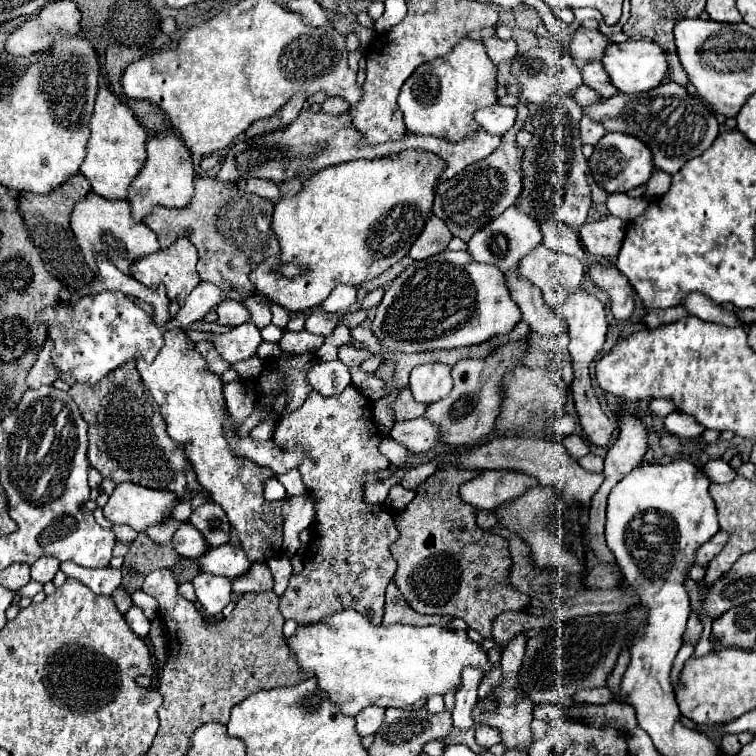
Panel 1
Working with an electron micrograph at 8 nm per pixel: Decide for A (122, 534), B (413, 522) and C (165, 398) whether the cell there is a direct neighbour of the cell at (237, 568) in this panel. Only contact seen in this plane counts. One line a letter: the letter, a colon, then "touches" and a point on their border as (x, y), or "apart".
A: apart
B: apart
C: touches (245, 554)

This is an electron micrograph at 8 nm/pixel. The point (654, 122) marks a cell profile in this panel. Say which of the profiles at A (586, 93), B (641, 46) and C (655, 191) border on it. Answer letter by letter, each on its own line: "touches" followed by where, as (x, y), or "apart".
A: touches (593, 102)
B: touches (641, 91)
C: touches (663, 171)

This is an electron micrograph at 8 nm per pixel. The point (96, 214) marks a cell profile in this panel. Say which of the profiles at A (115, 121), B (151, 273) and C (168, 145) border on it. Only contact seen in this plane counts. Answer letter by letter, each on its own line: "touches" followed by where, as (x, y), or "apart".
A: touches (106, 198)
B: touches (138, 258)
C: touches (131, 212)

